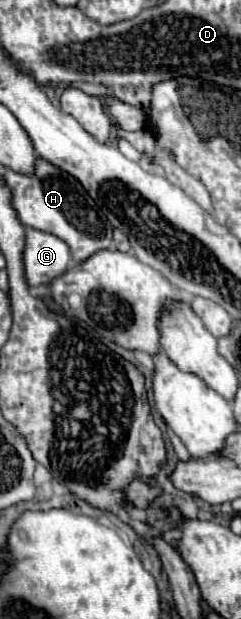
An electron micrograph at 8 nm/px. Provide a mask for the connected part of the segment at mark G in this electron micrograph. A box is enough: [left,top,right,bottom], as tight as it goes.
[24,228,72,288]

